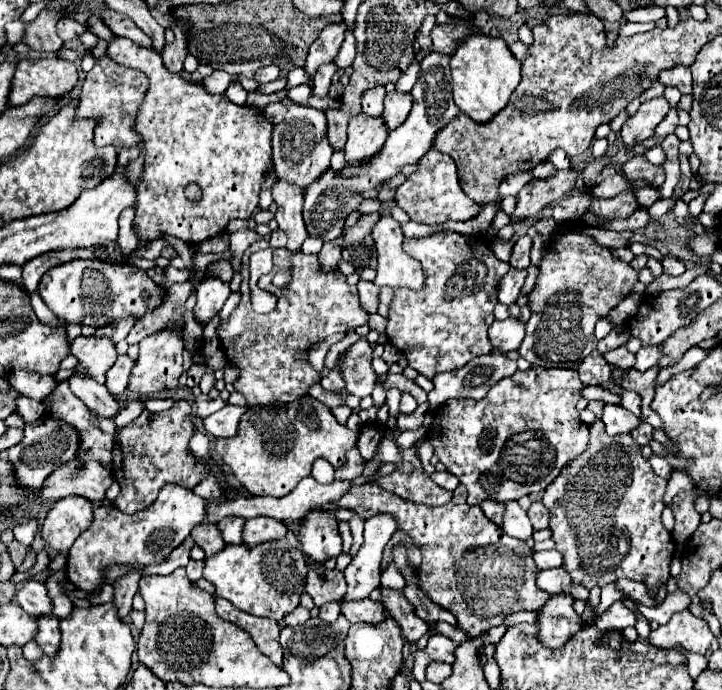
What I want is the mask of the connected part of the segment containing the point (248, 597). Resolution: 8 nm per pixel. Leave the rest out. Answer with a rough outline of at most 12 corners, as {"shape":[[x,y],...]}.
{"shape":[[277,540],[227,544],[203,578],[235,608],[281,620],[307,562]]}

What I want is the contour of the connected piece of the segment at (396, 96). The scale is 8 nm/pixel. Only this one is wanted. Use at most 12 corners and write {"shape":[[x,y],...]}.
{"shape":[[387,92],[383,116],[389,130],[405,122],[411,92]]}

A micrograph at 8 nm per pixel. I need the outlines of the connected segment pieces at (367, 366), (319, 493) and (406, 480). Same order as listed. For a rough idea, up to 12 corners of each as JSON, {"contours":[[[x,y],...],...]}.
{"contours":[[[359,340],[347,348],[343,378],[347,392],[369,396],[377,374],[371,346]],[[313,476],[283,498],[225,498],[209,504],[209,522],[225,516],[301,520],[339,500],[349,480],[319,484]],[[413,450],[391,476],[371,478],[403,500],[441,506],[451,492],[437,488]]]}

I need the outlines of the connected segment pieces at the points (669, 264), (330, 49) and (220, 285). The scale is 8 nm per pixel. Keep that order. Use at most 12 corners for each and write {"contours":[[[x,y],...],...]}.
{"contours":[[[665,256],[663,272],[681,276],[685,264],[675,256]],[[329,24],[311,44],[305,60],[309,80],[337,56],[345,24]],[[207,276],[197,288],[195,320],[207,324],[229,298],[229,282]]]}

